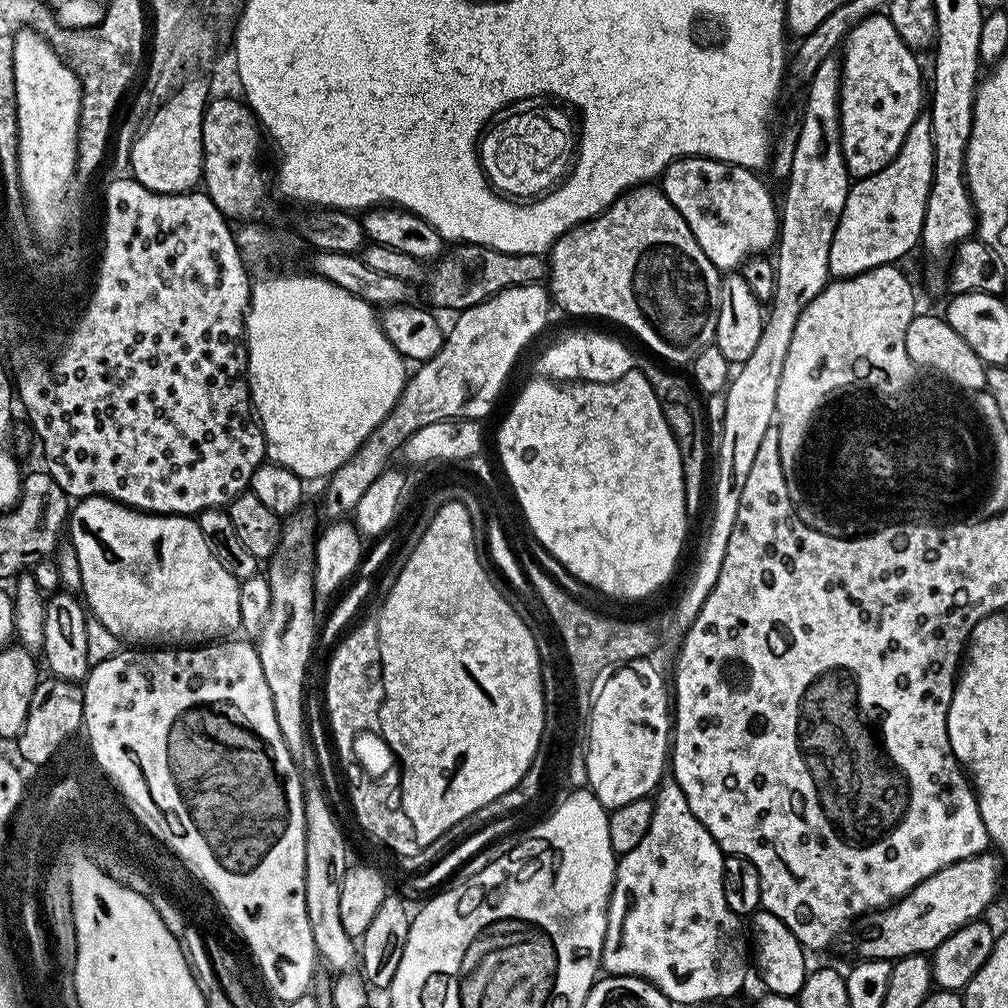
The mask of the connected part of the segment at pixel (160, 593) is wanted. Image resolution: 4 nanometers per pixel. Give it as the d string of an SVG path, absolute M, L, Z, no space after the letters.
M86 496L79 501L80 504L71 509L68 523L66 525L67 535L70 542L74 546L74 550L78 554L78 566L80 567L80 588L83 603L86 605L87 611L98 621L102 622L102 626L106 626L106 630L110 630L110 634L116 636L117 641L126 643L128 646L199 646L209 642L219 642L233 635L232 631L240 628L240 611L238 610L238 594L240 593L240 581L234 579L226 572L222 562L218 562L218 558L214 554L214 550L210 550L210 542L206 538L206 534L202 534L202 530L196 524L195 519L190 516L160 516L156 512L140 512L137 508L129 508L127 504L120 504L116 500L111 500L108 496Z

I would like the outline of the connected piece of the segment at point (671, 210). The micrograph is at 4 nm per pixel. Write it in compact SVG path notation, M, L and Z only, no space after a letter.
M656 186L630 189L623 196L618 197L603 214L595 216L593 220L586 220L583 224L576 225L561 240L557 240L546 256L548 262L546 284L550 289L550 296L555 307L557 304L562 311L569 312L572 316L597 316L600 320L613 320L614 323L621 324L626 331L633 332L654 355L661 356L661 358L656 358L661 361L669 360L669 362L664 361L669 365L684 364L684 366L688 366L698 358L698 354L702 354L702 350L713 347L716 339L718 318L720 317L722 273L719 268L712 265L710 258L706 258L706 254L702 254L702 246L698 246L694 234L690 234L690 226L686 226L686 218L682 218L682 214L678 214L678 210L670 202L670 198L666 198L666 194L659 187L652 187Z

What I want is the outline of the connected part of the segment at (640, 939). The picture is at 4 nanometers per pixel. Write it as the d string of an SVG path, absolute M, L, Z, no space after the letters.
M675 778L661 780L652 800L652 818L650 830L646 830L646 838L642 838L642 842L638 842L638 846L634 846L634 850L630 850L624 856L619 857L616 866L616 877L612 883L612 893L608 903L606 938L600 959L603 971L610 976L639 976L641 980L647 980L648 983L653 984L667 1000L671 1000L676 1006L680 1006L680 1004L704 1004L707 1000L724 1000L727 996L734 995L748 980L750 940L746 935L746 928L741 917L736 916L734 910L730 910L730 906L726 906L724 857L725 853L721 852L716 840L706 830L706 826L702 826L702 822L698 822L698 818L694 818L694 810L690 810L690 802L686 802L686 794L682 794L682 786L678 786Z

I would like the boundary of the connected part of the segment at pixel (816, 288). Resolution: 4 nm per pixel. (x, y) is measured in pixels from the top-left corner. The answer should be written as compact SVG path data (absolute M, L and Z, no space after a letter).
M835 55L826 58L822 66L814 72L814 78L807 81L808 94L803 97L805 117L802 119L801 133L794 151L793 169L786 181L788 189L784 192L784 204L778 208L778 245L775 247L776 258L776 289L770 301L764 319L764 329L758 338L758 346L754 346L754 354L739 365L740 373L731 377L730 383L723 393L726 402L724 421L718 426L720 432L720 453L715 453L716 485L711 485L710 500L712 504L712 521L708 524L708 537L704 540L704 549L696 560L696 569L672 612L672 625L668 632L675 638L682 638L690 630L694 618L698 618L698 610L702 610L702 602L710 598L710 590L714 590L714 582L718 582L718 573L722 571L722 562L726 559L726 546L730 543L730 534L734 530L734 522L738 519L738 502L742 502L742 489L746 487L746 478L750 474L754 457L758 455L758 445L766 430L774 426L776 420L776 403L778 402L778 382L782 378L782 366L786 366L786 354L790 354L790 338L794 338L794 326L798 326L798 318L802 318L802 310L818 298L818 294L828 285L828 255L830 242L834 242L834 230L840 221L842 206L846 206L846 198L850 187L848 163L844 160L844 147L840 133L840 60Z

